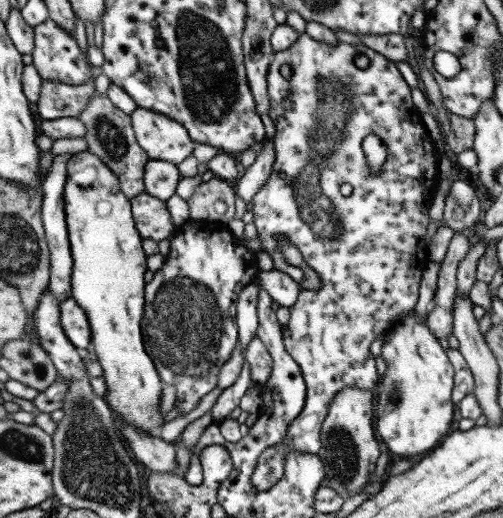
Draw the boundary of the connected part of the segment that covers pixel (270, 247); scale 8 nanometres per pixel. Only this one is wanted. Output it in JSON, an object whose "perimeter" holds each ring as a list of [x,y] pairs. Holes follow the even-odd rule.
{"perimeter":[[[306,32],[299,35],[299,38],[285,50],[276,52],[272,58],[271,65],[268,69],[268,95],[270,98],[270,109],[268,114],[275,124],[275,134],[272,137],[274,149],[276,150],[276,159],[272,164],[272,171],[265,184],[253,195],[253,208],[251,213],[254,214],[254,224],[258,232],[258,239],[261,241],[262,250],[267,252],[273,259],[273,266],[279,272],[285,272],[296,280],[299,284],[303,282],[305,275],[300,267],[289,264],[282,255],[278,247],[278,238],[285,235],[300,251],[303,260],[317,272],[321,278],[322,286],[319,290],[310,290],[302,288],[299,293],[297,302],[289,307],[290,319],[287,324],[282,325],[284,336],[284,347],[286,351],[296,360],[300,366],[304,381],[306,382],[306,400],[303,411],[289,424],[287,435],[283,439],[283,443],[279,447],[271,447],[268,451],[264,451],[259,455],[257,468],[253,472],[251,479],[253,487],[257,490],[269,490],[273,487],[284,474],[284,454],[289,452],[307,452],[307,454],[319,453],[321,449],[321,426],[327,417],[327,410],[333,397],[337,396],[341,390],[348,386],[356,386],[361,390],[376,391],[378,388],[381,376],[377,373],[375,367],[375,357],[371,353],[369,346],[375,339],[379,339],[389,332],[396,322],[403,318],[406,314],[412,312],[412,308],[417,304],[420,280],[422,279],[423,271],[428,266],[429,252],[427,250],[425,234],[427,234],[427,226],[429,226],[429,210],[435,193],[441,179],[441,174],[437,170],[437,162],[439,162],[440,154],[435,148],[435,144],[421,117],[421,112],[411,100],[411,87],[402,78],[395,62],[387,60],[383,55],[375,52],[371,48],[367,48],[363,43],[348,44],[339,41],[336,45],[330,45],[326,42],[314,39]],[[359,56],[367,56],[369,65],[361,70],[355,65],[355,60]],[[370,134],[374,134],[381,139],[381,142],[387,147],[387,156],[385,162],[381,165],[378,173],[372,173],[370,166],[367,164],[365,153],[362,147],[363,139]]]}

